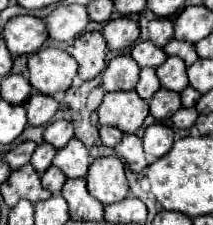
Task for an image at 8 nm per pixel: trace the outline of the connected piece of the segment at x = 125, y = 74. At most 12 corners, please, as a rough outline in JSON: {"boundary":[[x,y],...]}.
{"boundary":[[117,55],[103,71],[105,91],[129,91],[139,81],[139,65]]}

